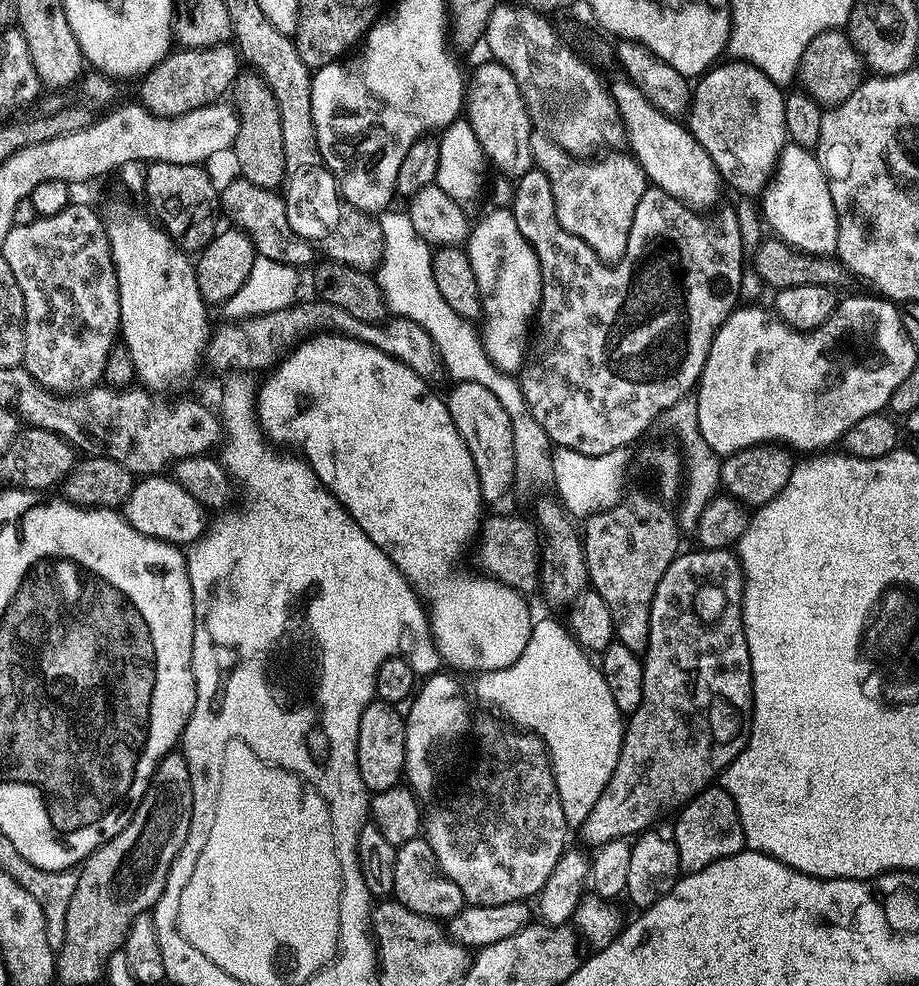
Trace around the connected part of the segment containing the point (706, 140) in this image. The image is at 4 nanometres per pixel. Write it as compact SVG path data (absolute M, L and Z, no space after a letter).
M733 60L725 62L709 69L695 83L686 114L686 127L710 154L725 185L732 186L740 192L739 195L748 198L767 187L787 141L785 93L752 64Z

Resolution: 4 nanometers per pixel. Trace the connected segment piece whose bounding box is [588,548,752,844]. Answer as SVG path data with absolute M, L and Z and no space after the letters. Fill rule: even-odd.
M728 548L695 550L696 552L685 551L677 555L673 564L662 574L662 582L658 582L658 590L654 594L654 602L650 610L650 634L648 645L642 654L644 661L644 673L642 674L642 702L636 712L631 713L624 730L624 746L620 751L620 761L610 782L608 789L600 796L600 801L594 806L594 810L588 815L588 824L600 824L600 844L608 843L611 840L622 840L635 837L645 831L648 824L655 818L660 808L667 804L679 805L687 802L693 796L704 791L717 779L718 774L723 773L734 758L746 746L748 735L752 729L752 659L748 653L748 643L744 633L744 567L740 564L739 555Z

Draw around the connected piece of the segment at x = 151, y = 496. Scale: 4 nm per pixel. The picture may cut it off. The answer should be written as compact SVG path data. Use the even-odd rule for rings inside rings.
M157 474L144 479L135 485L133 492L122 507L122 515L130 526L134 526L134 530L138 530L147 536L153 536L159 540L165 540L167 544L177 546L191 546L205 535L204 515L205 509L194 499L189 492L185 490L175 479L167 480L167 475Z

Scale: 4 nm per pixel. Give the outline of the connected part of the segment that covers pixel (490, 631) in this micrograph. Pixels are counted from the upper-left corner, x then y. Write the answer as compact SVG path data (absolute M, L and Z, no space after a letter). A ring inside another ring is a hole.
M341 334L314 335L309 335L310 338L305 344L303 342L297 343L289 351L293 352L280 365L277 363L263 377L265 380L264 385L260 388L260 396L258 392L258 420L263 431L267 435L269 432L276 440L285 440L288 444L301 444L304 447L305 454L303 453L303 455L306 457L308 467L315 472L319 480L326 481L332 495L351 514L354 522L358 522L358 526L368 535L370 542L374 542L374 546L381 548L392 559L394 566L404 575L404 579L426 601L427 607L430 609L430 627L436 637L441 655L447 661L449 659L452 663L464 668L476 668L477 673L509 668L514 662L518 662L518 658L522 658L522 650L526 650L526 642L530 642L530 634L534 627L534 615L532 616L531 610L528 609L527 602L520 597L523 595L517 589L501 584L496 580L484 580L482 581L484 583L478 580L448 580L448 575L451 574L452 567L455 566L456 559L460 556L460 551L467 546L471 536L473 539L477 535L482 523L482 515L480 516L482 501L478 474L474 470L474 458L470 458L470 450L464 439L458 434L458 430L450 418L447 403L441 397L439 400L432 393L432 388L428 385L430 383L426 382L425 377L419 376L410 366L396 360L390 354L376 349L373 345L364 344L360 340ZM296 400L304 400L304 405L301 406L297 416Z

